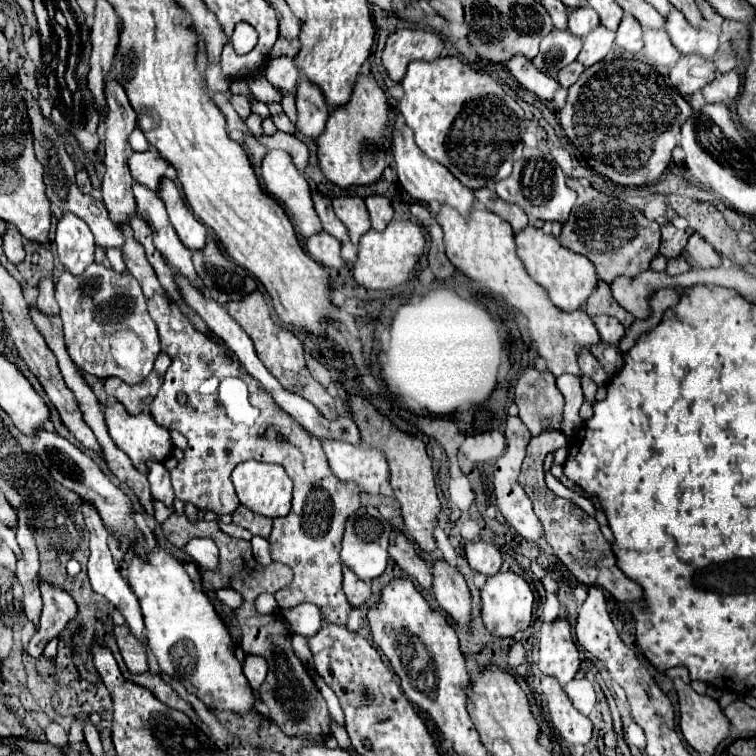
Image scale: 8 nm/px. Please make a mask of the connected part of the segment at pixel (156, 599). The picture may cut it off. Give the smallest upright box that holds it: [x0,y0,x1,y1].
[128,548,256,716]

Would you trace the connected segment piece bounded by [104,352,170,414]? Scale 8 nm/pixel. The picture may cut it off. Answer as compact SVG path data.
M160 352L160 356L156 358L156 364L154 364L154 370L150 372L150 376L140 382L140 384L134 384L134 386L128 386L124 384L122 380L116 380L116 378L106 378L104 380L104 388L110 396L114 396L120 404L124 404L124 408L128 408L128 412L132 414L138 414L142 410L142 404L152 400L162 384L162 376L166 374L170 366L170 356Z

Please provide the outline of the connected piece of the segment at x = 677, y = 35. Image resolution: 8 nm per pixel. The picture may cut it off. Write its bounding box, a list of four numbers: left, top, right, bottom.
[666,8,720,58]

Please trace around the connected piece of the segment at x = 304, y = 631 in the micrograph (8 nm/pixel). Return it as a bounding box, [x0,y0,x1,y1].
[282,604,322,638]

